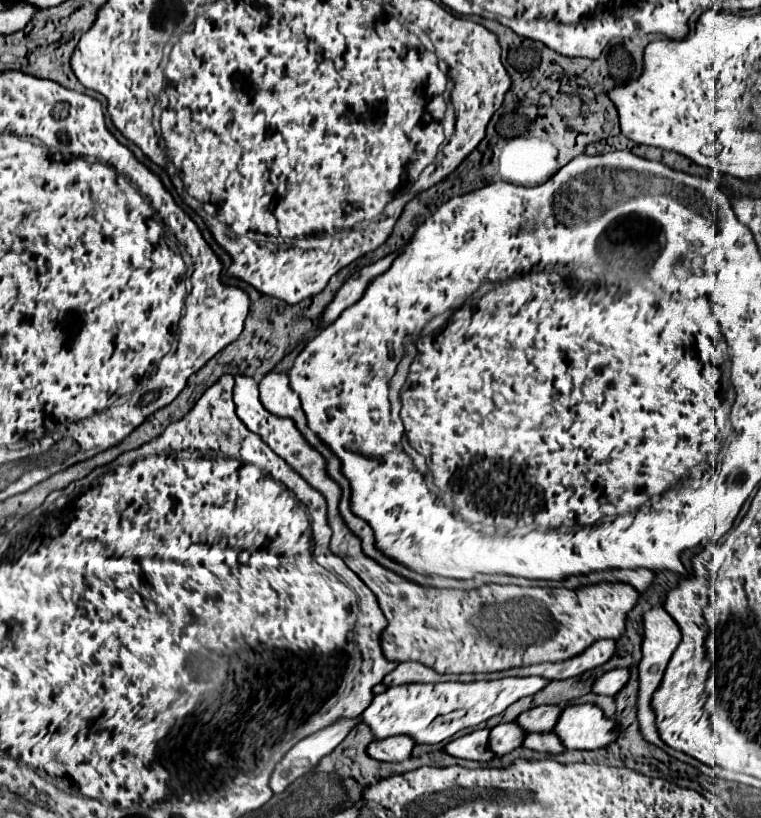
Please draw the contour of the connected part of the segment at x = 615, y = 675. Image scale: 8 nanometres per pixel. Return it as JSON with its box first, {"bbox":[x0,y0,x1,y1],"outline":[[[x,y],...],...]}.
{"bbox":[592,669,628,697],"outline":[[[612,669],[604,673],[600,679],[596,679],[592,691],[598,695],[610,695],[614,697],[628,681],[628,669]]]}

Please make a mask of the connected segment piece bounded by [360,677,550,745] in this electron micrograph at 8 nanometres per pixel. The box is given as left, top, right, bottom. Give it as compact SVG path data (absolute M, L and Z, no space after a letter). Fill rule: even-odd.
M506 677L498 681L474 681L474 683L414 683L408 687L388 687L384 693L374 695L370 707L360 715L362 721L372 729L376 739L386 739L392 735L408 735L416 743L440 743L454 733L476 727L490 717L502 713L514 701L534 695L550 681L542 677ZM458 711L464 715L450 713Z

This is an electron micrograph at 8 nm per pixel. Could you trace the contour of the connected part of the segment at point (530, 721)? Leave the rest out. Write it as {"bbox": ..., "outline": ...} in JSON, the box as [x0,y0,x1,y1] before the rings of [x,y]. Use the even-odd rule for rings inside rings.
{"bbox":[516,705,560,733],"outline":[[[542,705],[524,711],[520,717],[516,717],[516,723],[526,731],[526,733],[548,733],[554,729],[556,719],[560,717],[560,707],[556,705]]]}

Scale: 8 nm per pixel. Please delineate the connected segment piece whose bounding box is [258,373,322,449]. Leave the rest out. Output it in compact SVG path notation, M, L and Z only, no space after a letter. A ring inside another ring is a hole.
M268 373L260 383L258 383L258 389L260 389L260 403L262 407L276 415L276 417L288 417L294 421L296 429L300 433L304 433L302 437L312 443L312 447L320 447L322 443L318 443L314 437L312 437L312 431L306 427L304 423L304 411L300 407L300 399L296 399L296 395L292 395L292 389L288 387L288 377L286 373Z

